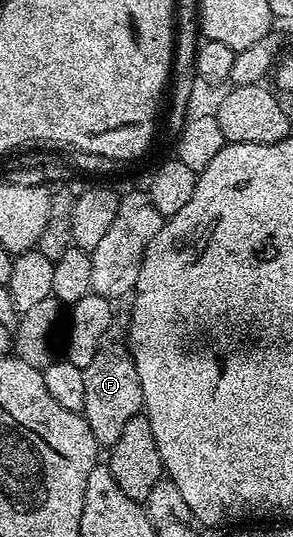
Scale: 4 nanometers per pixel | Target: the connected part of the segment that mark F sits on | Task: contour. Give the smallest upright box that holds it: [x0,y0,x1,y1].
[80,349,143,448]

